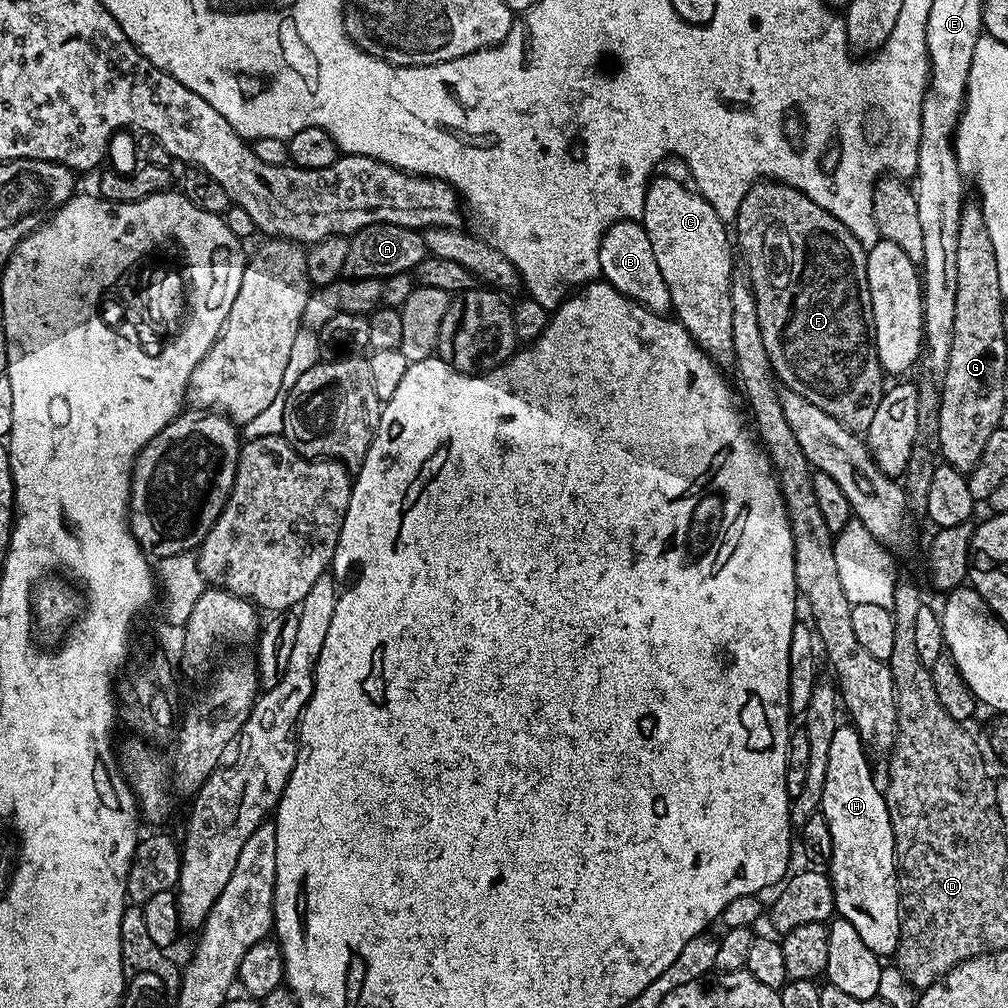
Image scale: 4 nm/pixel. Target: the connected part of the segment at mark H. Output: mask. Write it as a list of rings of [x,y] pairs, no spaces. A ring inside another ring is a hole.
[[[841,723],[830,738],[830,754],[826,758],[826,782],[822,786],[819,811],[830,826],[830,838],[834,842],[830,861],[830,879],[834,890],[834,902],[839,919],[850,922],[870,946],[875,956],[892,958],[896,955],[900,937],[900,889],[896,870],[896,843],[890,826],[890,814],[884,801],[881,785],[876,785],[872,768],[868,765],[869,753],[860,740],[860,735],[851,723]]]

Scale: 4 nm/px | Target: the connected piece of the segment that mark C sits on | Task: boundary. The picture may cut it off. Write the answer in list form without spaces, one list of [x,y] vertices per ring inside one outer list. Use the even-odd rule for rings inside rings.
[[[659,176],[648,181],[642,223],[646,234],[650,234],[658,271],[666,281],[666,290],[670,290],[671,311],[690,339],[713,362],[724,366],[733,359],[734,350],[730,334],[734,310],[730,306],[734,240],[729,225],[714,214],[714,206],[695,187],[679,184],[672,176]]]

